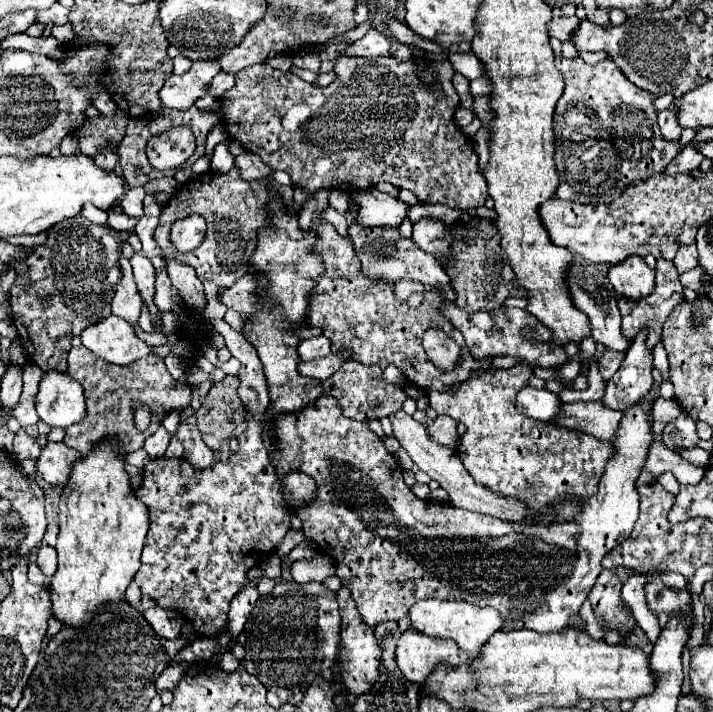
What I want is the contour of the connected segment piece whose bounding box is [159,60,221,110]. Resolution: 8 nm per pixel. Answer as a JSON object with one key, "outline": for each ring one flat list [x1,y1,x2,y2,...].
{"outline":[[217,60,193,62,191,70,181,76,171,76,165,80,159,96,165,108,189,110,197,98,207,96,207,86,221,72]]}

